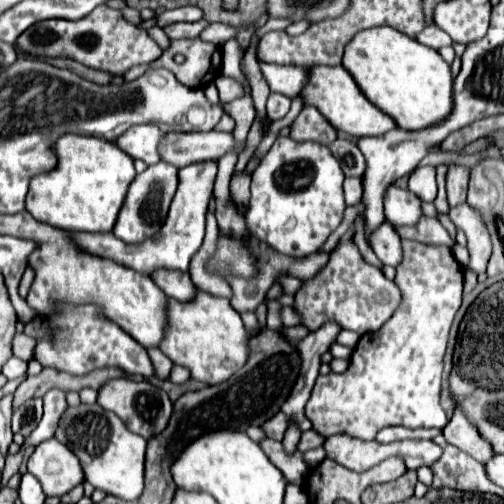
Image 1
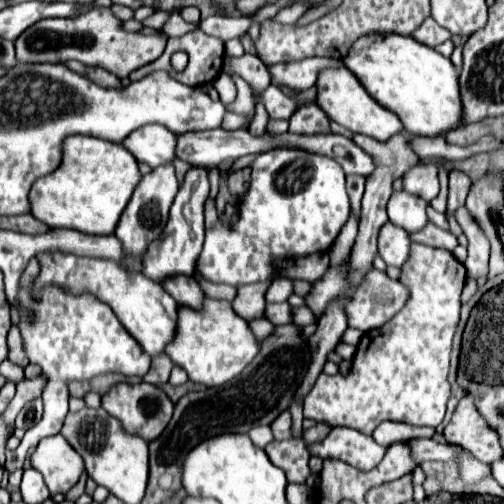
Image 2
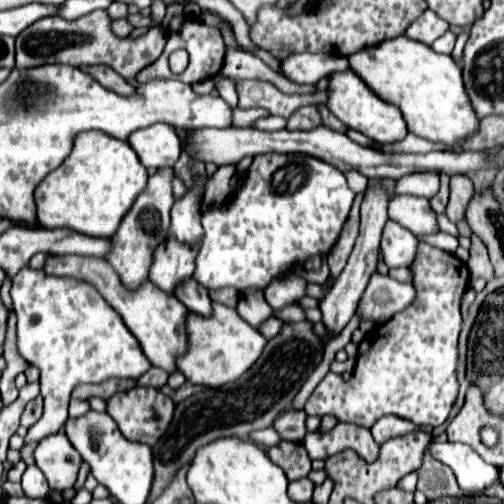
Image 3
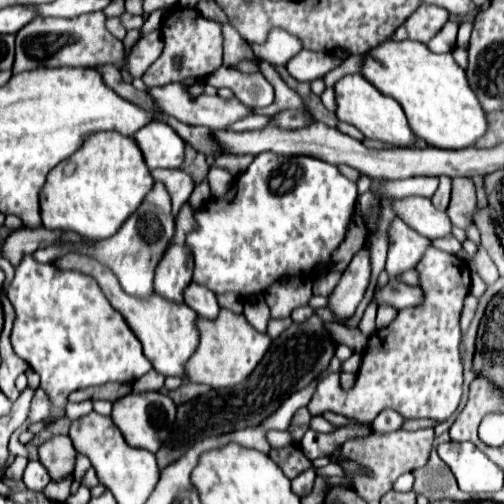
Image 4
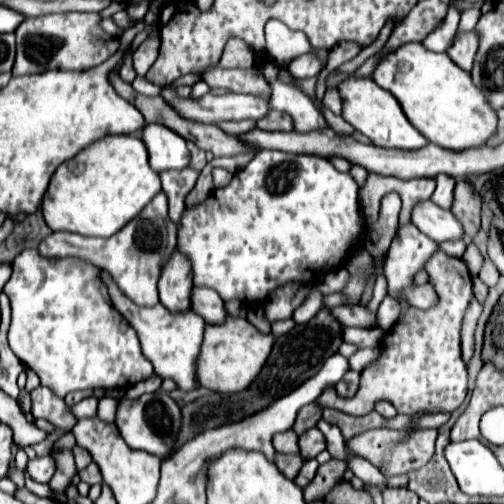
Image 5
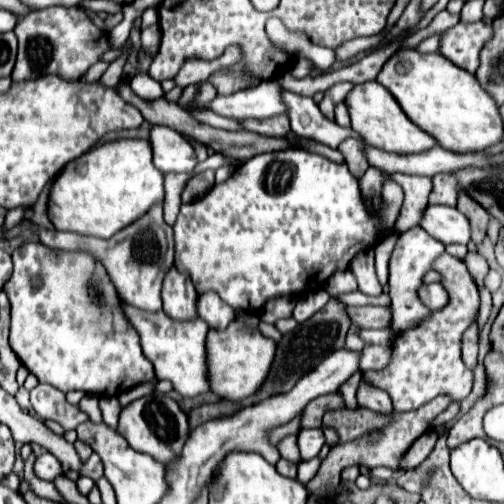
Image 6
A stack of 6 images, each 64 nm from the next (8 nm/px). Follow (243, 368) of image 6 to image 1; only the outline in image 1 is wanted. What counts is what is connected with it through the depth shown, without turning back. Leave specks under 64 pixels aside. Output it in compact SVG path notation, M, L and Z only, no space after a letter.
M200 290L200 296L192 304L180 304L168 298L168 328L164 330L164 340L160 350L180 366L192 372L194 380L208 386L228 380L236 370L240 370L248 358L250 334L244 328L240 314L232 308L228 298L218 298Z

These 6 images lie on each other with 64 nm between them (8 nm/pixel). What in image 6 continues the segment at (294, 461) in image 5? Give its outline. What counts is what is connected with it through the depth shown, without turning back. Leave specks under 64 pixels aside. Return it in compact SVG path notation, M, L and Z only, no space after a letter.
M280 458L278 460L278 464L276 464L276 470L282 474L282 476L286 476L286 478L296 478L296 462L290 462L290 460L284 460L284 458Z

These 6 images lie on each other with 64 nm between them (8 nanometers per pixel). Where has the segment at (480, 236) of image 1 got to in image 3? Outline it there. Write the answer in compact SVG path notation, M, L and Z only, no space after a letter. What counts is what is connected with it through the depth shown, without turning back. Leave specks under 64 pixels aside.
M472 234L470 240L472 240L470 258L468 258L468 262L466 262L466 266L468 266L468 270L470 270L470 276L472 276L472 278L492 280L492 278L494 278L494 272L492 272L490 260L488 260L486 244L484 244L476 234Z

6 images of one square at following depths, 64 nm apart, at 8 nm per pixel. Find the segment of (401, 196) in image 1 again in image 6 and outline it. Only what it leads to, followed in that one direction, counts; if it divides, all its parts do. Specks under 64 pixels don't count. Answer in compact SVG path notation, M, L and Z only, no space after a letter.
M432 206L422 214L420 228L424 228L432 238L442 244L468 244L470 242L470 224L464 214L450 206Z

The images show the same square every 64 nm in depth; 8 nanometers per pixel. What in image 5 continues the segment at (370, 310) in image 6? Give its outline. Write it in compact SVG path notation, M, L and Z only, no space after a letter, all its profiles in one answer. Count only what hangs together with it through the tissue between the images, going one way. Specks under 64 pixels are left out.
M336 306L330 308L332 316L336 316L336 320L340 320L340 324L344 326L360 326L360 328L370 328L376 326L376 314L370 314L366 308L362 306L354 306L354 308L346 308L346 306Z

